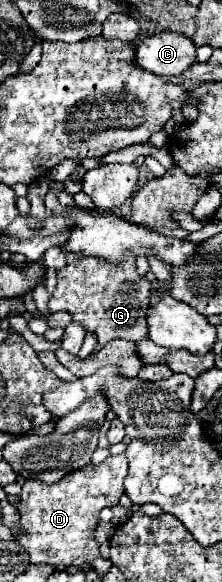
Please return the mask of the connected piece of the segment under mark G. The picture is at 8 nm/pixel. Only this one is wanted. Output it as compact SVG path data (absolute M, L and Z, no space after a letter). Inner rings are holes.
M67 253L67 265L57 271L57 289L49 297L47 309L49 313L67 311L75 323L79 323L87 333L93 333L97 337L97 345L93 349L93 355L107 345L113 339L125 339L125 341L141 341L147 337L147 309L149 309L149 295L153 291L151 281L147 281L145 275L137 273L135 257L127 253L123 261L107 261L101 257L89 257L89 255L75 255Z

